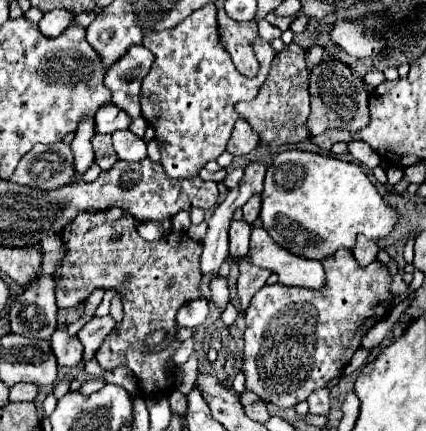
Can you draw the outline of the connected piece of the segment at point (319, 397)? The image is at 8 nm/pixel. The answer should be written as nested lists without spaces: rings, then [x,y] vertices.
[[[325,387],[321,391],[313,391],[313,395],[309,395],[307,403],[309,403],[309,413],[327,415],[327,411],[329,411],[329,389]]]

